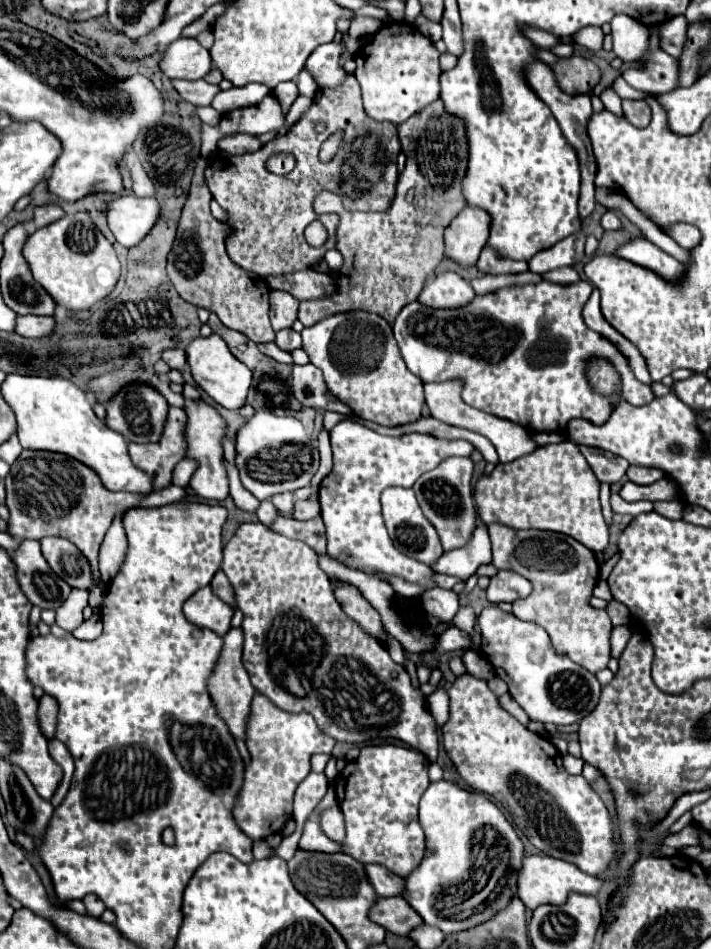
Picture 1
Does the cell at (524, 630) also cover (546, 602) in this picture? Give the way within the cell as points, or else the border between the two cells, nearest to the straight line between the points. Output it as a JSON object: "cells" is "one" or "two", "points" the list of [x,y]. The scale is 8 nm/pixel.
{"cells":"two","points":[[512,612],[523,621],[537,622],[537,625],[540,625],[549,634],[551,643],[559,655],[569,657],[571,661],[582,665],[592,673]]}

